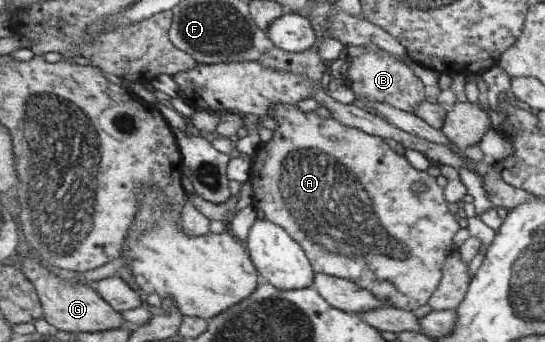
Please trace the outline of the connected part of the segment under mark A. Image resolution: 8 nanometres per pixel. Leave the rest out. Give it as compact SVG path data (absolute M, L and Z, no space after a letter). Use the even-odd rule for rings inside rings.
M279 102L275 106L273 118L277 123L277 127L273 131L274 136L267 143L262 144L253 155L254 168L252 169L252 176L248 179L253 187L253 200L258 201L255 207L260 207L265 218L284 227L303 245L303 249L311 260L316 273L353 280L355 283L359 283L361 287L375 293L379 299L390 301L399 309L413 311L417 307L427 304L441 285L445 260L458 250L454 246L453 239L457 239L457 231L461 231L461 219L458 219L458 215L455 213L455 206L445 199L445 186L440 187L437 179L433 175L429 175L427 171L415 169L407 157L393 151L391 142L380 136L361 131L360 128L345 125L333 117L321 117L315 110L305 112L301 111L295 104ZM417 181L425 181L427 184L427 193L423 196L419 196L413 191L413 183L417 183Z

